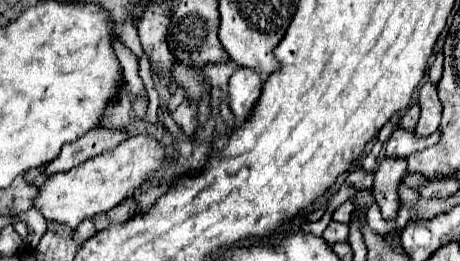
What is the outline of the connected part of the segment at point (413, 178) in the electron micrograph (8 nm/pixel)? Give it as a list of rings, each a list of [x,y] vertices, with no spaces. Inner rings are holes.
[[[407,173],[403,181],[405,181],[405,185],[407,185],[407,187],[415,189],[415,187],[421,187],[421,185],[427,185],[429,181],[435,181],[435,179],[425,179],[425,175],[423,175],[423,173]]]

